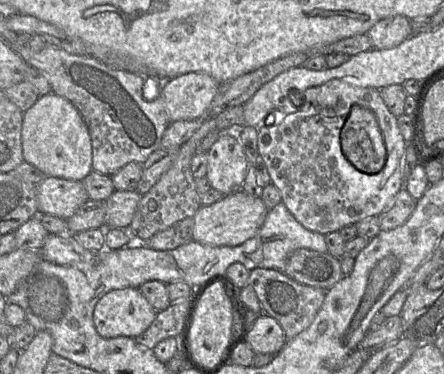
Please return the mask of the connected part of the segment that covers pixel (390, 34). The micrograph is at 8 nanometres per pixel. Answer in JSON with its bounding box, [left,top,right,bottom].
[366,16,413,49]

